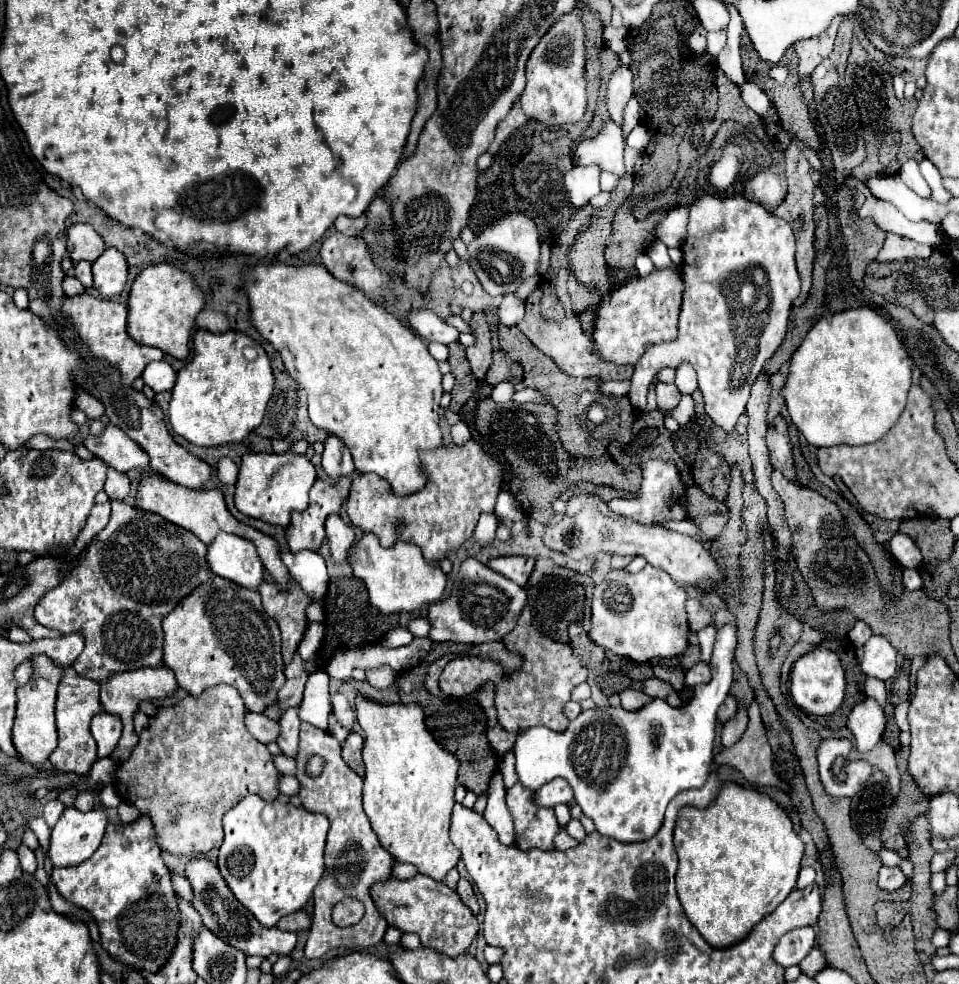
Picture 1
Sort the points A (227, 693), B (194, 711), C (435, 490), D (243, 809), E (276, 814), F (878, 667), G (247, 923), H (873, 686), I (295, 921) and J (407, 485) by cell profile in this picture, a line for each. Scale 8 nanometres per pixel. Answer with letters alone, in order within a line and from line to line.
A B
C
D E
F
G
H
I
J

